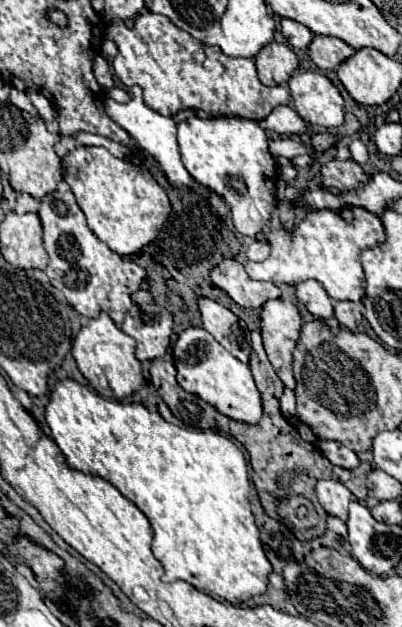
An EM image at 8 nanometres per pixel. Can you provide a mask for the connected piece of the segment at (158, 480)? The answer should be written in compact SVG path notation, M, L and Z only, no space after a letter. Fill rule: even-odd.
M60 379L44 409L54 443L60 447L66 465L82 473L94 473L110 481L128 497L150 521L154 529L152 551L164 565L164 581L188 581L194 587L214 593L230 603L246 601L266 591L270 561L264 555L258 527L250 511L250 481L244 453L216 431L188 431L162 419L158 411L148 411L142 403L104 399L74 379Z

